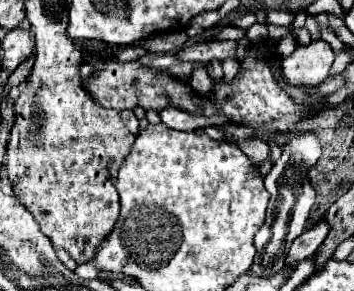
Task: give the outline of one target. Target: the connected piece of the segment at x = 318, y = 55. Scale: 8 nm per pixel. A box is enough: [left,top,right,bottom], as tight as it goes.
[282,41,334,87]

